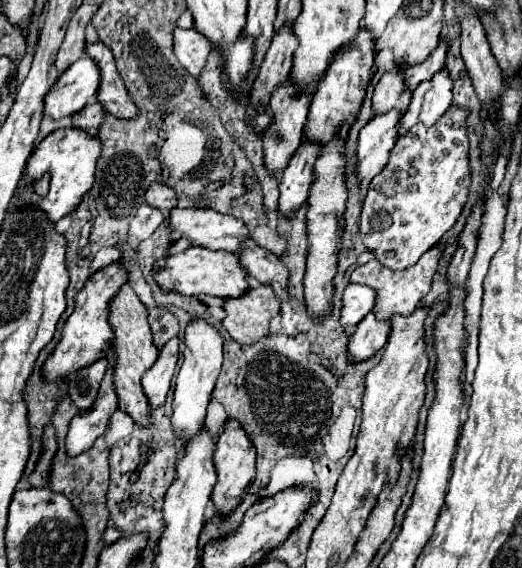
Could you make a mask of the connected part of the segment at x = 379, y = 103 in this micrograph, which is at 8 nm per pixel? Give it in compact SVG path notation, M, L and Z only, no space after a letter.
M392 68L388 74L380 78L380 82L374 88L372 96L374 114L382 114L386 110L400 110L400 114L404 114L408 110L410 98L412 96L404 86L404 70Z

